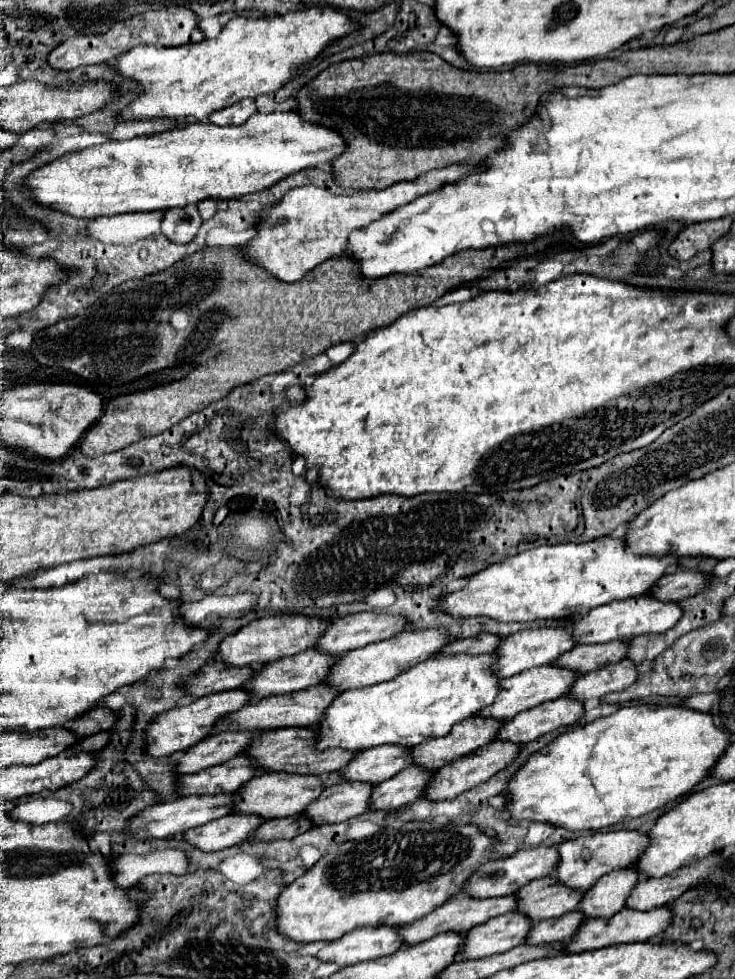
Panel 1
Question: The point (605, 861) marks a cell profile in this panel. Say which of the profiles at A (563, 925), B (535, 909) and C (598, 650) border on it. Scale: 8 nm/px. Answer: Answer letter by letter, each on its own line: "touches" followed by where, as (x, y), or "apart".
A: apart
B: touches (565, 885)
C: apart

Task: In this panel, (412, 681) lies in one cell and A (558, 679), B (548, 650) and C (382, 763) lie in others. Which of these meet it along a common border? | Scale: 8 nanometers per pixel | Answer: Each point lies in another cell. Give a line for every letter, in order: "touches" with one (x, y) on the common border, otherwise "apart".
A: touches (493, 701)
B: touches (491, 665)
C: touches (382, 746)

